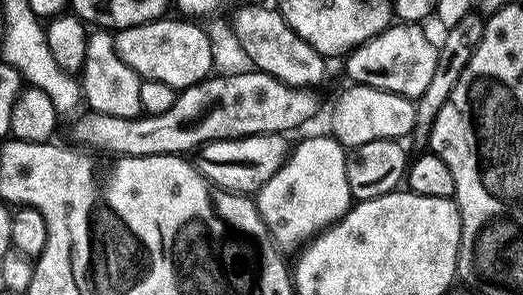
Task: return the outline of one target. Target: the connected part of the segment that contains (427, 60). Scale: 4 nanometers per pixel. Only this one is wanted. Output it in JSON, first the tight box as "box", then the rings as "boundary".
{"box":[346,22,438,101],"boundary":[[[397,22],[395,25],[387,27],[382,33],[378,33],[370,41],[363,43],[361,47],[356,47],[353,51],[348,52],[346,62],[348,62],[348,75],[352,78],[349,80],[362,87],[373,87],[390,93],[398,93],[413,101],[419,99],[422,93],[426,93],[426,85],[430,85],[430,80],[434,77],[438,50],[437,44],[428,40],[424,29],[423,26],[414,23]]]}

